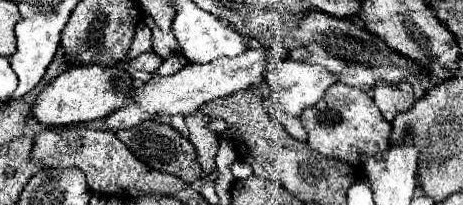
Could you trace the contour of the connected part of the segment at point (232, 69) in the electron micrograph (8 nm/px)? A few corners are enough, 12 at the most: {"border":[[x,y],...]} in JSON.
{"border":[[269,54],[185,64],[131,98],[143,112],[189,116],[203,102],[259,84]]}

